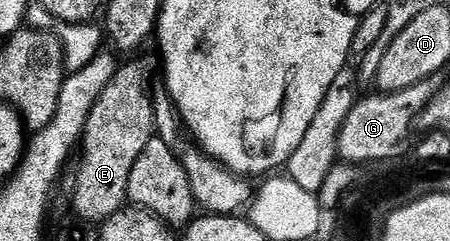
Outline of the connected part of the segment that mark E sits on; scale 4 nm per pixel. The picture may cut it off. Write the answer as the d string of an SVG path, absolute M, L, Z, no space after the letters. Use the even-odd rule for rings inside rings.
M133 59L130 63L122 62L117 68L115 77L107 81L107 89L99 93L99 101L91 109L91 117L87 117L87 125L83 137L79 141L79 155L81 160L77 163L77 172L73 175L73 211L81 219L89 223L100 225L117 211L126 206L129 193L129 178L135 161L139 161L139 153L155 137L155 124L153 122L153 97L149 78L158 74L159 63L153 59Z

